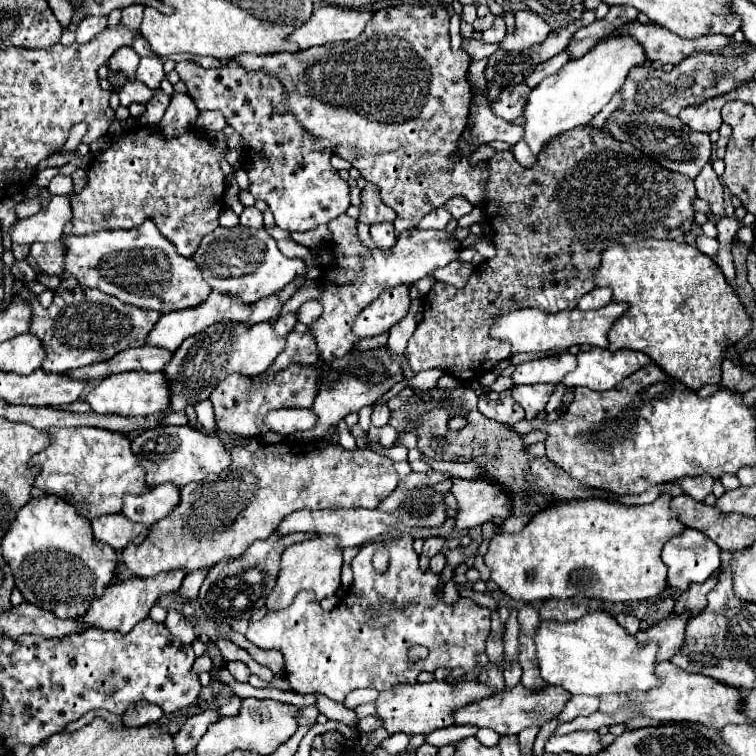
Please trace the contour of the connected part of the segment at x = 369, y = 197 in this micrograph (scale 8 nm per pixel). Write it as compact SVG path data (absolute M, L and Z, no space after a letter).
M366 183L362 189L362 205L360 205L360 217L358 221L374 225L374 223L392 223L396 219L396 213L384 205L384 201L380 199L378 189L372 183Z

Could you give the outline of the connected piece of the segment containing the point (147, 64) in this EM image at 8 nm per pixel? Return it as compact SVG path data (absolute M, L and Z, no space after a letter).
M142 57L140 65L136 69L136 79L142 81L144 85L148 85L150 89L156 89L160 85L164 77L164 69L162 69L162 61L156 57Z

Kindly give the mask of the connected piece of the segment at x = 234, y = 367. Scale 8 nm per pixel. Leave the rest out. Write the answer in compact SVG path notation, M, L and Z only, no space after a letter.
M216 323L208 327L206 331L186 339L162 369L170 389L170 409L184 413L188 405L208 399L216 385L230 373L240 373L246 377L260 375L270 367L282 349L284 339L278 339L268 323L258 323L250 329L246 329L242 323Z

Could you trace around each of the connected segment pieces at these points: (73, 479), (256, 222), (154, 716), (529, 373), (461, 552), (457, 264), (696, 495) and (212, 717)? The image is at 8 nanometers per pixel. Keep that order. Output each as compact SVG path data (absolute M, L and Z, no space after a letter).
M52 427L46 429L52 437L50 445L36 453L30 465L40 467L40 475L34 485L44 493L52 493L68 501L78 515L94 519L100 515L118 513L122 507L122 495L140 495L148 491L144 481L144 469L136 463L130 449L130 439L122 433L96 427Z
M244 207L242 215L240 215L240 225L248 225L248 227L256 227L260 229L262 223L262 213L256 207Z
M140 703L140 705L130 707L122 721L126 727L144 727L144 725L156 723L160 717L162 717L162 711L156 705L148 705L148 703L142 705Z
M570 353L524 361L514 369L512 383L514 385L522 385L522 381L524 383L532 383L532 381L560 383L564 379L564 375L572 371L572 367L576 367L576 357Z
M472 541L468 547L456 547L456 549L450 549L448 553L446 553L446 563L452 567L452 569L456 569L460 563L464 563L470 555L474 555L476 553L476 549L480 547L480 541Z
M452 261L448 263L446 267L442 269L436 269L432 273L432 277L436 281L444 281L444 283L450 283L454 287L464 287L464 283L468 281L468 277L472 275L474 271L474 265L472 263L462 263L462 261Z
M700 475L700 477L680 477L680 479L676 479L676 485L686 495L690 495L696 501L704 501L704 497L708 493L712 493L712 483L714 483L714 479L708 477L708 475Z
M204 711L200 715L194 715L190 717L182 727L180 731L172 737L174 739L174 749L178 755L186 755L190 753L198 739L204 735L204 731L208 729L210 723L216 723L218 721L218 711Z

